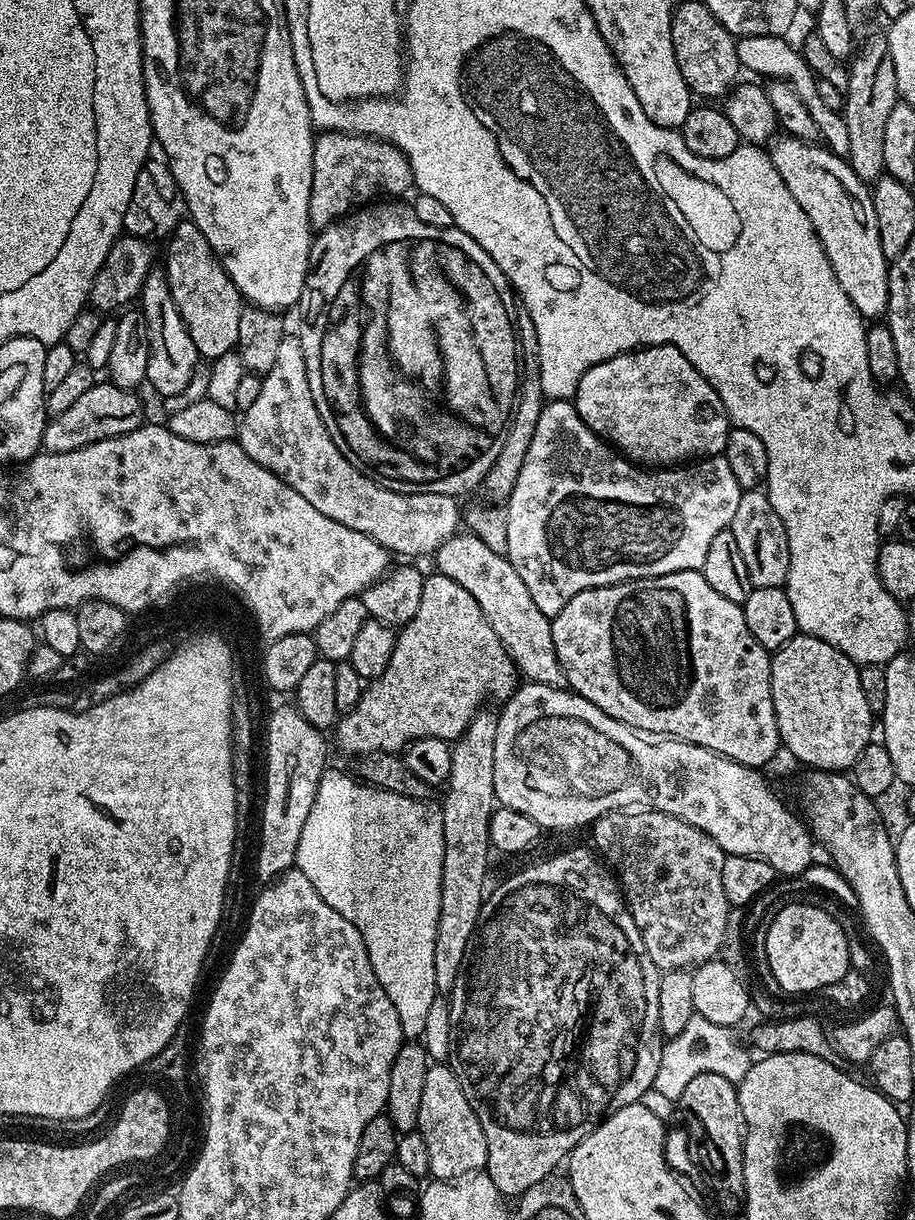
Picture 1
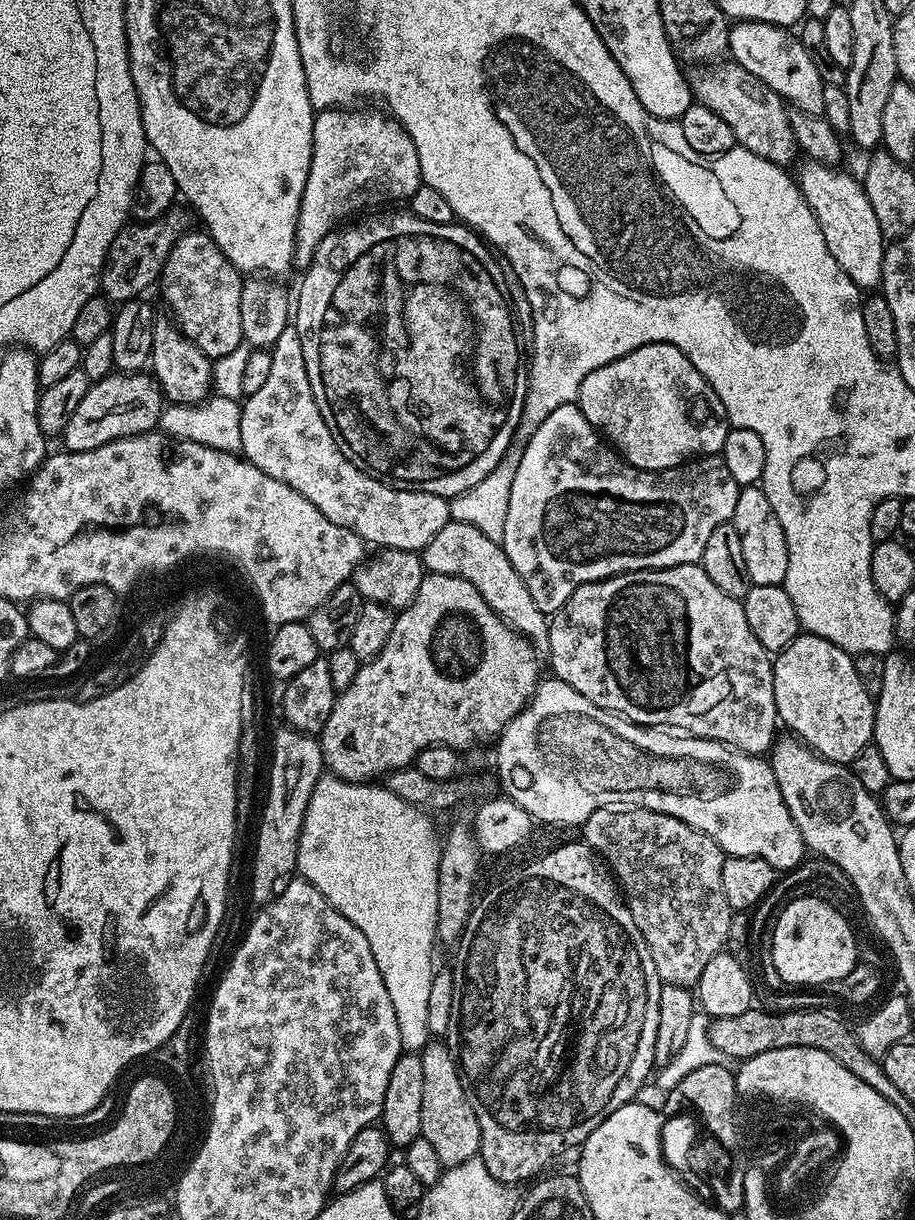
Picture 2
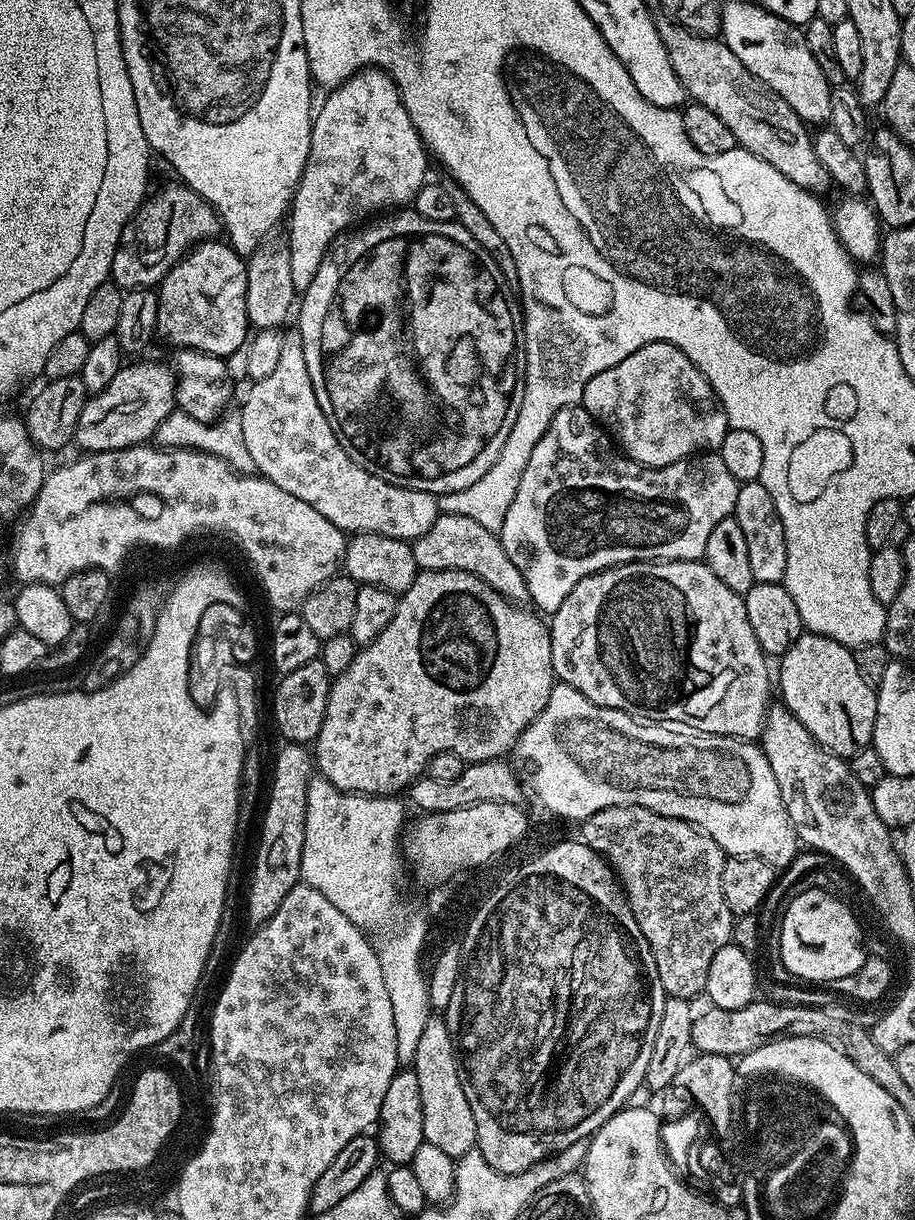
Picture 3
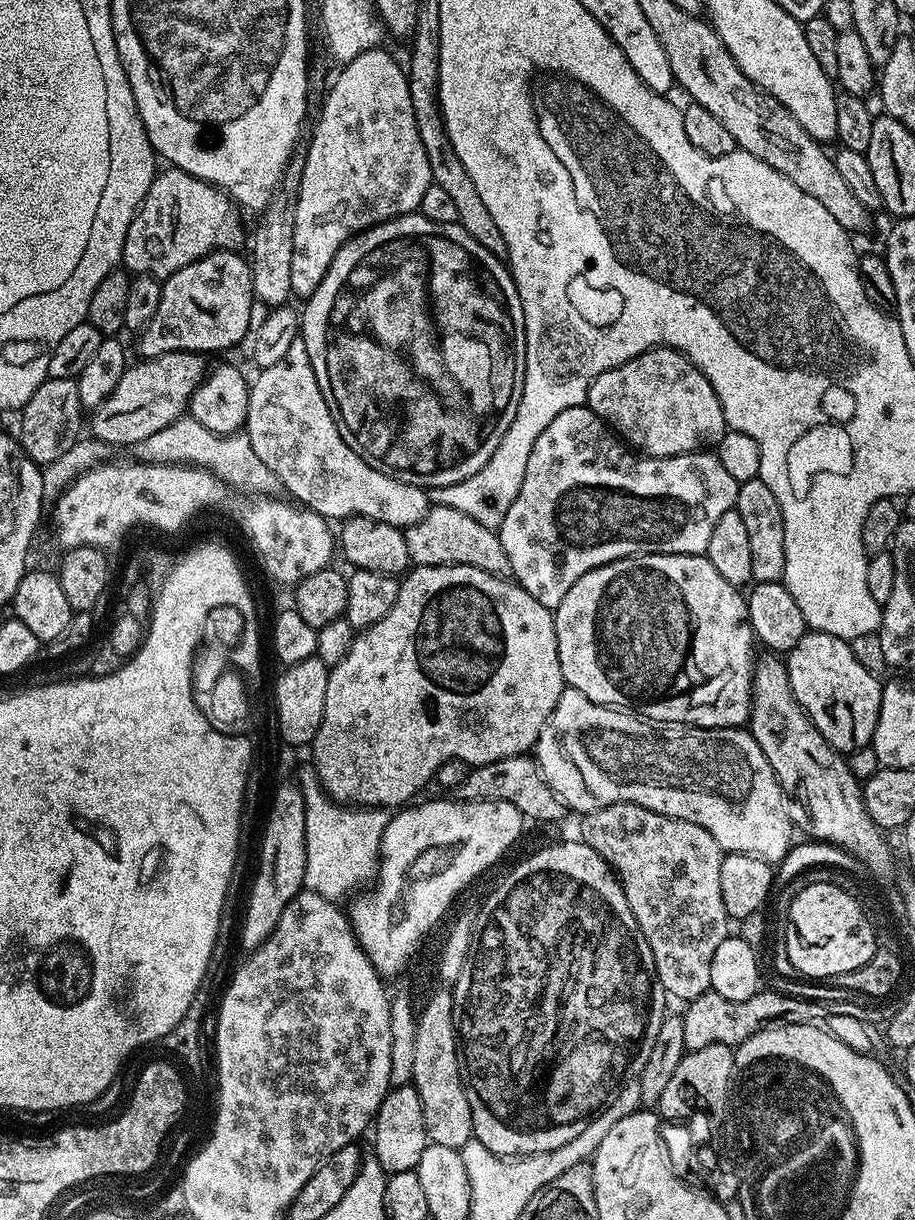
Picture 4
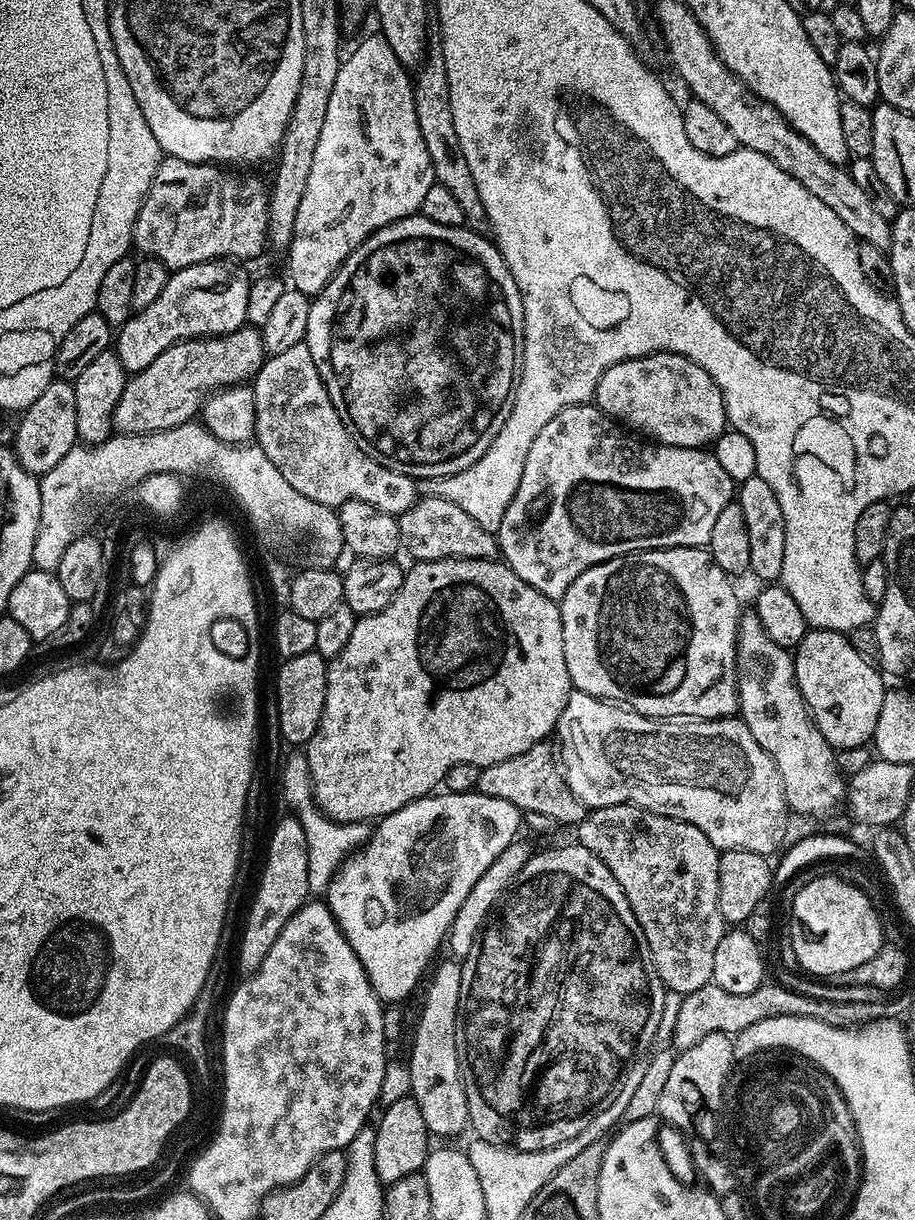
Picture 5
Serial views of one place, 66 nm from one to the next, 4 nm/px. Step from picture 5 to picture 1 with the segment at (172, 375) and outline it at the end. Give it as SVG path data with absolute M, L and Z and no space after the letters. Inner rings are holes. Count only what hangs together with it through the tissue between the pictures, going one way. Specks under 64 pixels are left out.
M111 382L93 383L90 390L86 390L86 394L82 394L82 398L78 398L78 402L74 402L74 406L69 406L67 410L62 410L62 414L52 416L44 425L44 442L43 451L46 452L69 452L70 450L78 450L90 446L94 442L102 442L106 438L114 438L121 436L127 432L134 431L135 428L141 427L145 423L144 408L140 405L140 400L136 397L137 393L130 388L119 388Z

